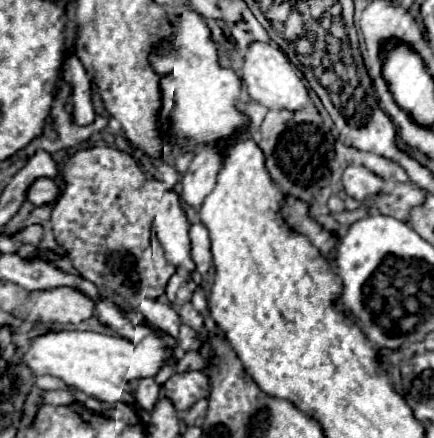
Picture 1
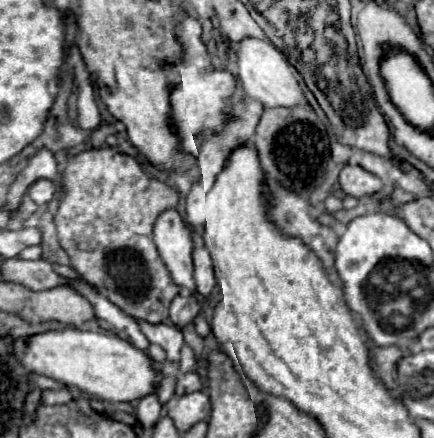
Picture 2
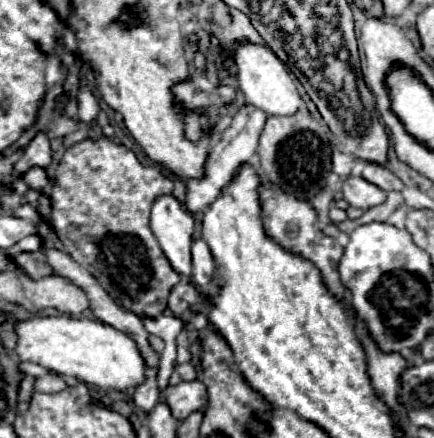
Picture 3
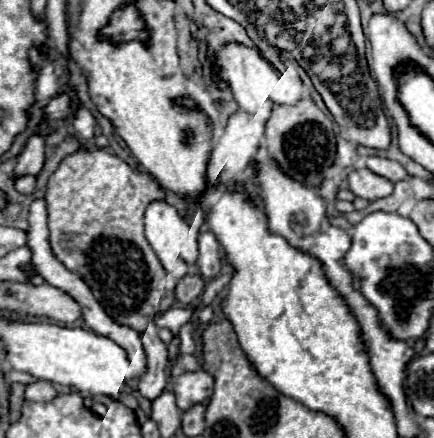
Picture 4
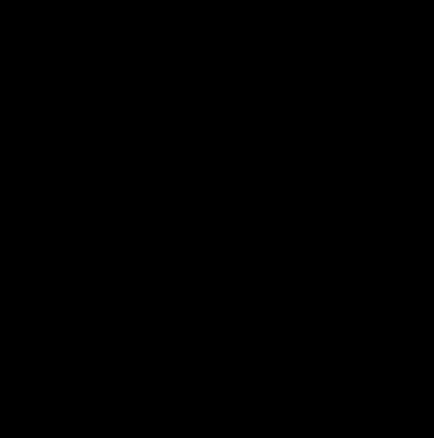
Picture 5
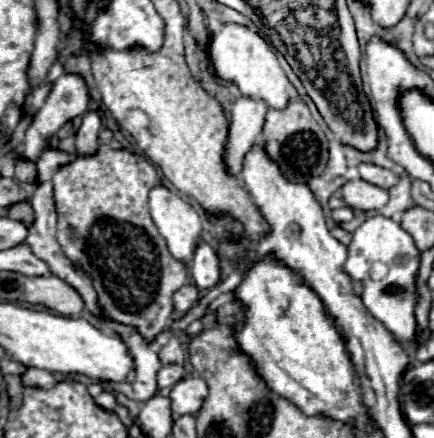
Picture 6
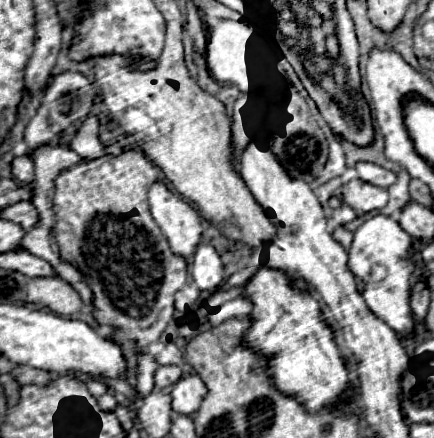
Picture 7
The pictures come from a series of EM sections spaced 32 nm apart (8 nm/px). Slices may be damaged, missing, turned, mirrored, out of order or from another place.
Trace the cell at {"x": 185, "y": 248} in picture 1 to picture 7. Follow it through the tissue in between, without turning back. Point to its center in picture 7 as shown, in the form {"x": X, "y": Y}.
{"x": 182, "y": 226}

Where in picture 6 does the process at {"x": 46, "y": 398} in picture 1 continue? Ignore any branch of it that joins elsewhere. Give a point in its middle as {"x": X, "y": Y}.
{"x": 43, "y": 379}

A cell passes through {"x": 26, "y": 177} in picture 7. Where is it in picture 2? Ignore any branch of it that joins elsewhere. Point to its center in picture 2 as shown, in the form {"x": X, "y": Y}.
{"x": 43, "y": 191}

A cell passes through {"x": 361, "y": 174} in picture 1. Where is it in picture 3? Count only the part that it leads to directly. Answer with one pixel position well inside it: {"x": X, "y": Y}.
{"x": 359, "y": 193}

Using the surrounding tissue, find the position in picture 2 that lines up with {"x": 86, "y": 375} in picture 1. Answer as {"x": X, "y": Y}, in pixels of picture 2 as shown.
{"x": 90, "y": 376}

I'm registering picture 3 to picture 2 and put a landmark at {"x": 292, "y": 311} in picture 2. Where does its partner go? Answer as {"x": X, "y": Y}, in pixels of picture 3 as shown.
{"x": 295, "y": 322}

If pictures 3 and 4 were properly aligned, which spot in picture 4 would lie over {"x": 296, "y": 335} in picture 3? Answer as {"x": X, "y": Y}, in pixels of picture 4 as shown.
{"x": 302, "y": 326}

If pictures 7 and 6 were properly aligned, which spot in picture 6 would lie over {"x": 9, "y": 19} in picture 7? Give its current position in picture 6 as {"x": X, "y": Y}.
{"x": 9, "y": 19}

